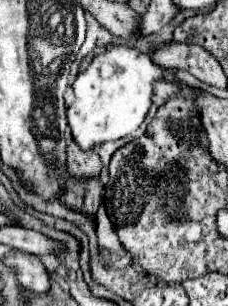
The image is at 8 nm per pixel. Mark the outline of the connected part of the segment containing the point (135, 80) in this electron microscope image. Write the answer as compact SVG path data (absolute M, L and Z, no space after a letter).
M124 44L110 46L106 52L96 54L90 66L78 74L72 84L76 100L68 106L68 124L74 140L82 150L94 148L108 140L118 140L140 128L154 96L154 82L162 80L164 70L154 64L146 54Z

